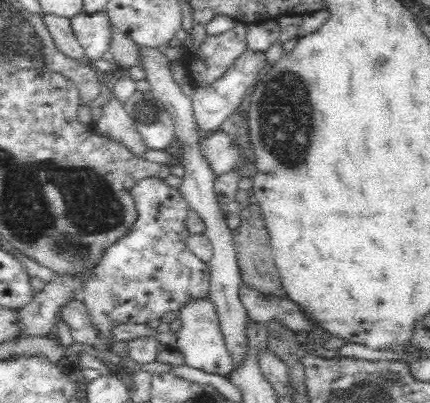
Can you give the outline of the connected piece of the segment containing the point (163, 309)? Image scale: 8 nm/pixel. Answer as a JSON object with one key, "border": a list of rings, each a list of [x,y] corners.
{"border":[[[147,178],[138,181],[130,194],[136,209],[135,221],[127,233],[103,250],[99,259],[86,271],[80,294],[97,330],[100,345],[106,346],[107,350],[111,350],[113,343],[118,340],[114,327],[119,323],[157,323],[169,311],[178,313],[187,303],[207,298],[210,291],[209,264],[187,248],[186,242],[191,233],[186,228],[185,220],[190,209],[178,190],[161,179]]]}

